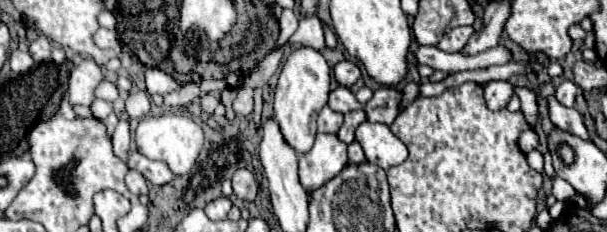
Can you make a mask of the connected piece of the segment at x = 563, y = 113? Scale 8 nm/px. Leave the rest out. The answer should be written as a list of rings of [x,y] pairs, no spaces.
[[[549,95],[547,97],[547,111],[549,111],[549,117],[551,117],[555,127],[559,127],[563,131],[569,131],[569,133],[573,133],[581,139],[589,139],[587,129],[583,125],[583,119],[581,119],[581,115],[575,107],[563,107],[555,99],[555,95]]]

